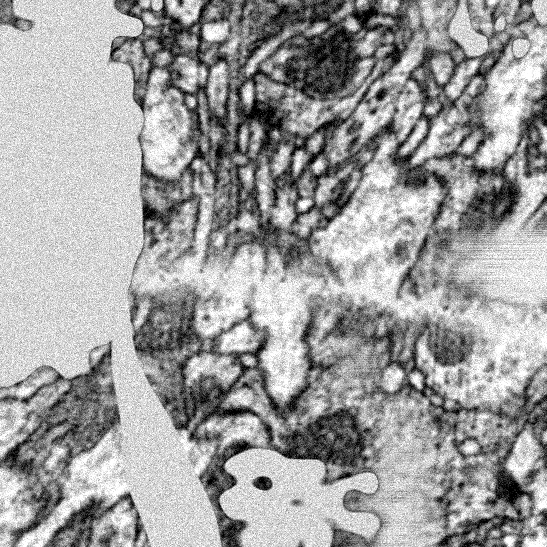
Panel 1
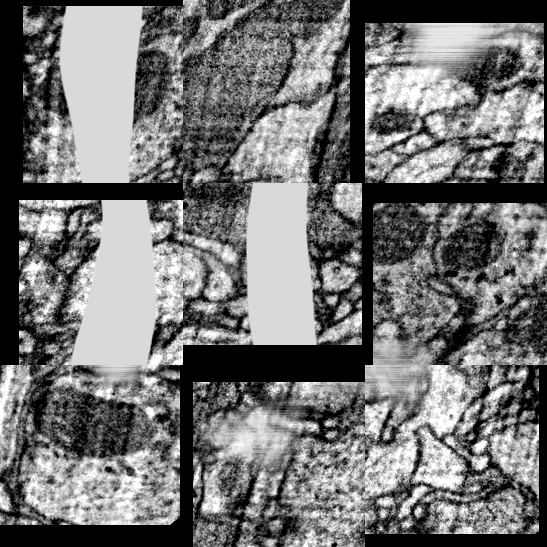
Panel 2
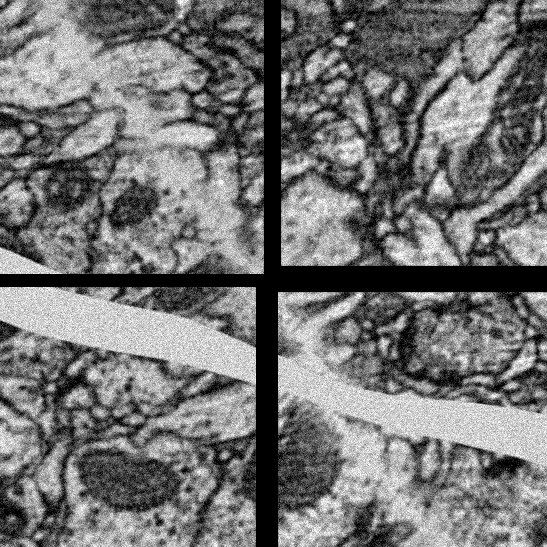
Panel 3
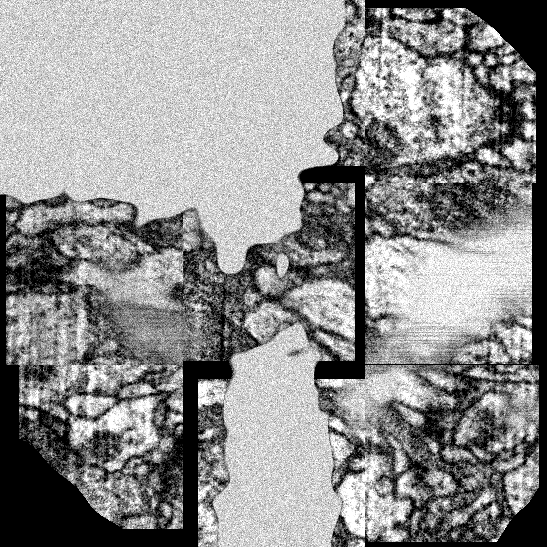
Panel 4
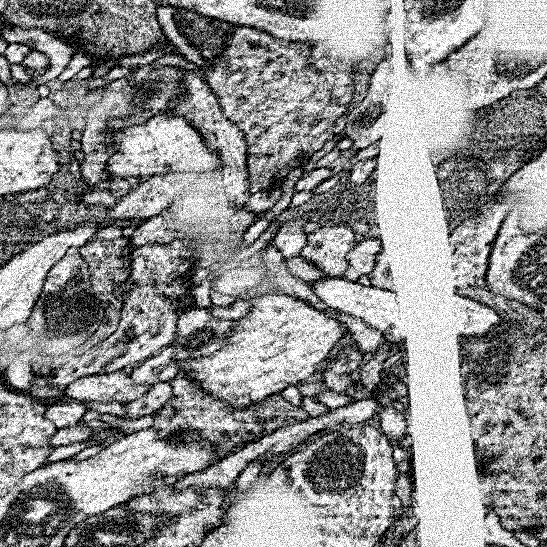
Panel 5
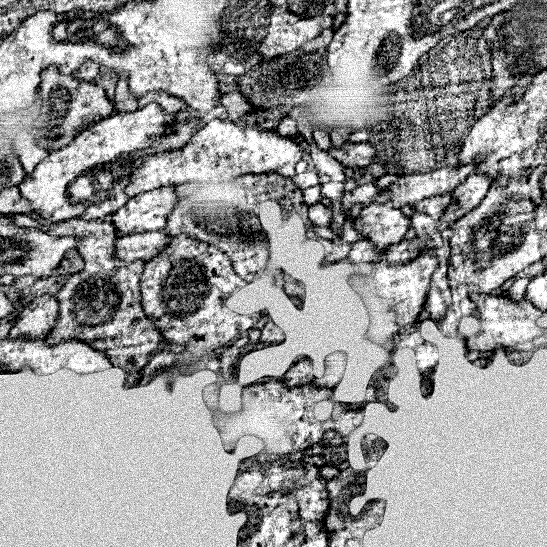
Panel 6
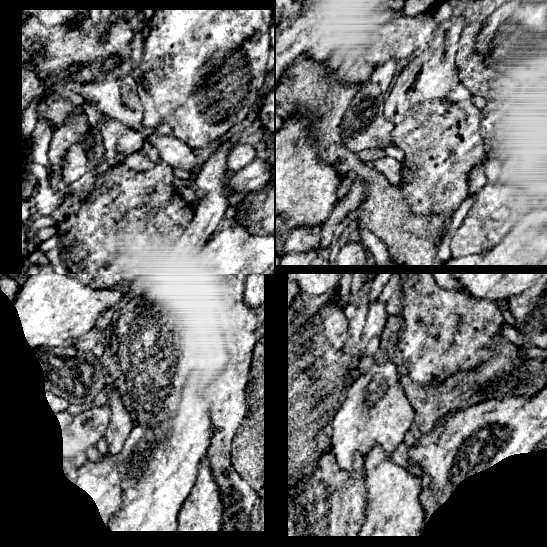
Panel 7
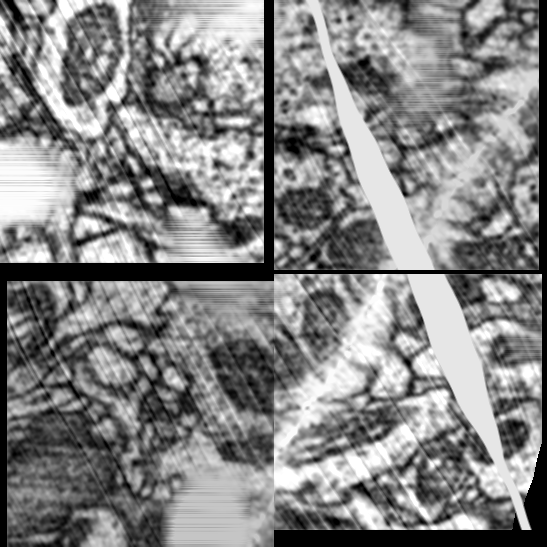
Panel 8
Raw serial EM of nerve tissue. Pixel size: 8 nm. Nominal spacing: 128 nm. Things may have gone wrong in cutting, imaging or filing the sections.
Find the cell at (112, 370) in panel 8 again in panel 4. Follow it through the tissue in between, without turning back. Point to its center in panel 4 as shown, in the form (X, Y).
(272, 326)

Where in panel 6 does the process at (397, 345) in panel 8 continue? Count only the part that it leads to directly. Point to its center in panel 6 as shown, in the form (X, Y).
(138, 247)

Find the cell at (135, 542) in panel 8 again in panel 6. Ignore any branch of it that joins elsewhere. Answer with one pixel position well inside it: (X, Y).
(302, 79)

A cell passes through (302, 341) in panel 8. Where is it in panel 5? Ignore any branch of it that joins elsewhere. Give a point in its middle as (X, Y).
(163, 276)

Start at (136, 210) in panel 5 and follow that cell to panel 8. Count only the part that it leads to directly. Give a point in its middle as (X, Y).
(245, 379)

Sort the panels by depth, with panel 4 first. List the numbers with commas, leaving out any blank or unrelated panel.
4, 1, 5, 7, 3, 2, 6, 8

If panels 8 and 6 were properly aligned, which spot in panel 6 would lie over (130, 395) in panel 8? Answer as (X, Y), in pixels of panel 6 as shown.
(367, 190)

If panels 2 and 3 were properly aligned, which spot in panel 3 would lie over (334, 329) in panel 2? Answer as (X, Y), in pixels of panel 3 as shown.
(329, 108)

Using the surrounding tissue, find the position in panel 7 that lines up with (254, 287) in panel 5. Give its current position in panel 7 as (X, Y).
(353, 184)

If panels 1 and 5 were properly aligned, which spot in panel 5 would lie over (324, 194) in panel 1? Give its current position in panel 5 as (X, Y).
(187, 325)

